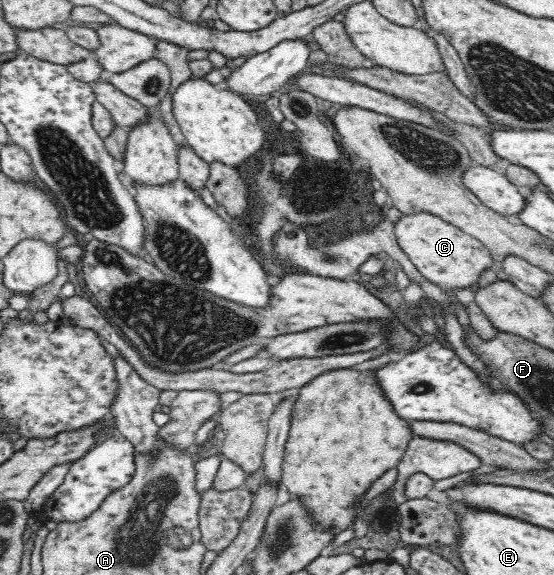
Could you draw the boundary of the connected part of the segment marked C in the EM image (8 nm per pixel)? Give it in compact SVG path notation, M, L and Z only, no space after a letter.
M430 212L401 214L394 224L394 233L398 245L417 271L444 291L473 288L483 270L494 268L493 258L483 243Z

